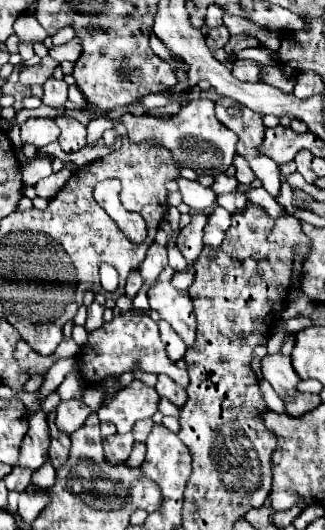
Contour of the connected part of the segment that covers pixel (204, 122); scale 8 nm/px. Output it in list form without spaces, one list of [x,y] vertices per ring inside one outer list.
[[[194,99],[188,101],[184,107],[180,107],[178,115],[172,115],[170,119],[162,117],[136,117],[136,115],[124,115],[122,117],[124,127],[128,129],[128,137],[134,143],[152,143],[158,147],[164,147],[170,151],[170,155],[180,163],[198,175],[212,175],[224,173],[232,165],[232,157],[236,153],[236,141],[238,137],[226,129],[214,115],[214,101],[210,99]]]

